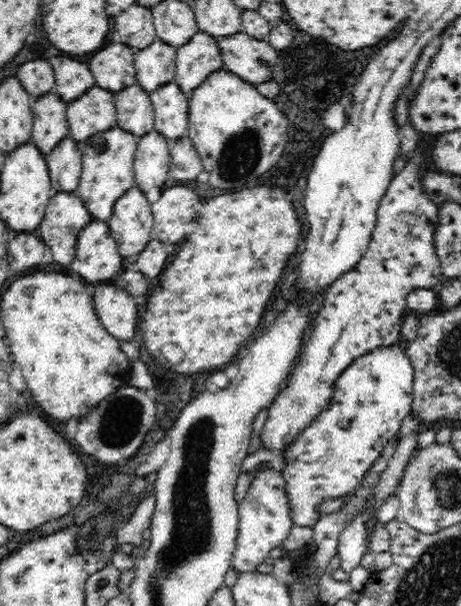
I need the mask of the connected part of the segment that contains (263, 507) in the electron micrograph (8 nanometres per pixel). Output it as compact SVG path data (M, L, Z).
M261 472L253 479L243 501L238 504L238 534L231 568L237 574L256 572L275 549L281 547L296 523L291 519L291 500L285 490L285 478L277 472Z

